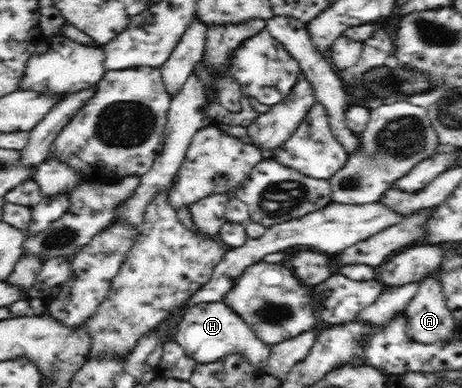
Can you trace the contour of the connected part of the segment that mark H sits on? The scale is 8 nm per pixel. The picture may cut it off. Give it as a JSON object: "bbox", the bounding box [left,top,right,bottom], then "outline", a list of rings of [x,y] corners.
{"bbox":[174,301,272,368],"outline":[[[223,301],[205,303],[187,309],[177,326],[174,342],[185,349],[187,356],[195,359],[198,364],[207,364],[221,360],[227,354],[244,356],[255,368],[267,364],[272,346],[257,339],[255,331]]]}

